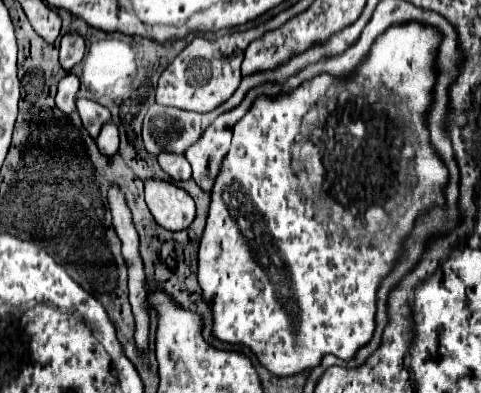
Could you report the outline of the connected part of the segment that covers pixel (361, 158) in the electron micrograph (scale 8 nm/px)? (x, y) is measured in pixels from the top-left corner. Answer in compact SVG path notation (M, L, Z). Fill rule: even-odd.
M404 22L404 24L402 24L402 26L398 26L398 24L394 24L394 26L390 26L390 28L388 28L388 30L384 30L384 32L382 32L382 34L380 34L380 36L378 36L378 38L376 38L376 42L374 42L374 44L372 44L372 48L370 48L370 52L368 52L368 56L366 56L366 60L364 60L364 62L362 62L362 64L360 64L360 66L358 66L358 68L360 68L360 78L356 78L356 74L352 74L352 76L348 76L348 78L332 78L332 76L330 76L330 74L318 74L318 76L316 76L316 78L312 78L312 80L308 80L308 82L304 82L304 84L300 84L300 86L298 86L298 88L294 88L294 90L290 90L290 92L288 92L288 94L286 94L286 92L282 92L282 94L278 94L278 96L272 96L272 98L270 98L270 96L264 96L264 94L262 94L262 96L258 96L258 98L256 98L256 100L254 100L254 104L252 104L252 106L250 106L250 110L248 110L248 112L246 112L246 114L244 114L244 118L242 118L242 120L238 120L238 122L236 122L236 124L234 124L234 128L232 128L232 144L230 144L230 150L228 150L228 154L226 154L226 156L224 156L224 160L222 160L222 166L220 166L220 174L218 174L218 178L216 178L216 182L214 182L214 188L212 188L212 202L210 202L210 210L208 210L208 220L206 220L206 228L204 228L204 232L202 232L202 238L200 238L200 248L198 248L198 284L200 284L200 288L202 288L202 298L204 298L204 302L206 302L206 304L208 304L208 306L210 306L210 308L212 308L212 316L214 316L214 322L212 322L212 336L214 336L214 338L216 338L216 340L220 340L220 342L226 342L226 344L238 344L238 346L246 346L246 348L248 348L248 350L250 350L250 352L252 352L252 354L254 354L254 356L256 356L256 358L258 358L258 362L260 362L260 364L262 364L262 366L264 366L264 368L266 368L266 370L268 370L268 372L270 372L270 374L274 374L274 376L294 376L294 374L300 374L300 372L304 372L304 370L312 370L312 368L316 368L316 366L320 366L320 362L322 362L322 358L324 358L324 356L326 356L326 354L334 354L334 356L336 356L336 358L340 358L340 360L346 360L346 362L348 362L348 360L354 360L354 358L356 358L356 354L358 354L358 350L360 350L360 348L362 348L362 346L366 346L366 344L368 344L368 342L370 342L370 340L372 340L372 336L374 336L374 330L376 330L376 292L378 292L378 288L380 288L380 284L382 284L382 280L384 280L384 278L386 278L386 276L388 276L388 274L390 274L390 272L392 272L392 270L394 270L394 266L396 266L396 264L398 264L398 260L400 260L400 258L402 258L402 245L400 245L400 244L403 244L403 242L404 242L404 240L405 240L405 239L406 239L406 238L407 238L407 237L408 237L408 235L409 235L409 234L410 234L410 230L412 230L412 228L414 228L414 222L416 222L416 218L418 218L418 216L422 216L422 214L426 214L426 212L428 212L428 210L432 210L432 208L436 208L436 206L444 206L444 198L446 198L446 194L444 194L444 190L446 190L446 186L448 186L448 168L446 168L446 164L444 164L444 162L442 162L442 158L440 158L440 156L438 156L438 152L436 152L436 150L434 150L434 146L432 146L432 144L430 144L430 132L428 132L428 124L426 124L426 122L428 122L428 108L430 108L430 106L432 106L432 100L434 100L434 86L436 86L436 78L438 78L438 66L436 66L436 60L438 60L438 50L440 50L440 44L442 44L442 38L440 38L440 32L438 32L438 30L434 30L434 26L428 26L428 24L420 24L420 22ZM356 80L358 80L358 82L360 82L360 84L362 84L362 86L388 86L388 88L390 88L390 90L396 90L396 96L400 96L400 98L408 98L408 102L406 102L406 106L408 106L408 108L410 108L410 114L412 114L412 130L416 130L416 140L414 140L414 146L416 146L416 152L414 152L414 154L412 154L412 158L410 158L410 162L408 162L408 160L400 160L400 158L404 158L404 156L408 156L408 150L404 150L404 142L402 142L402 140L398 140L398 138L400 138L400 136L402 136L402 132L404 132L404 128L402 128L402 126L400 126L400 124L396 124L396 120L394 120L394 118L390 118L390 114L388 114L388 110L386 110L386 104L384 104L384 98L382 98L382 96L380 96L380 92L378 92L378 90L368 90L368 92L366 92L366 90L364 90L364 88L360 88L360 92L358 92L358 94L354 94L354 92L352 92L352 90L354 90L354 88L356 88L356 86L360 86L360 84L358 84L358 82L356 82ZM320 222L334 222L334 224L336 224L336 228L338 228L338 232L340 232L340 234L350 234L350 232L352 232L352 230L358 230L358 226L360 226L360 234L358 234L358 236L366 236L366 238L372 238L372 236L374 236L374 234L378 234L378 232L384 232L384 230L386 230L386 224L388 224L388 234L386 234L386 236L384 236L384 240L382 240L382 244L380 244L380 248L370 248L370 246L360 246L360 244L356 244L356 242L350 242L350 240L338 240L338 238L328 238L328 234L326 234L326 230L322 230L322 224L320 224Z

